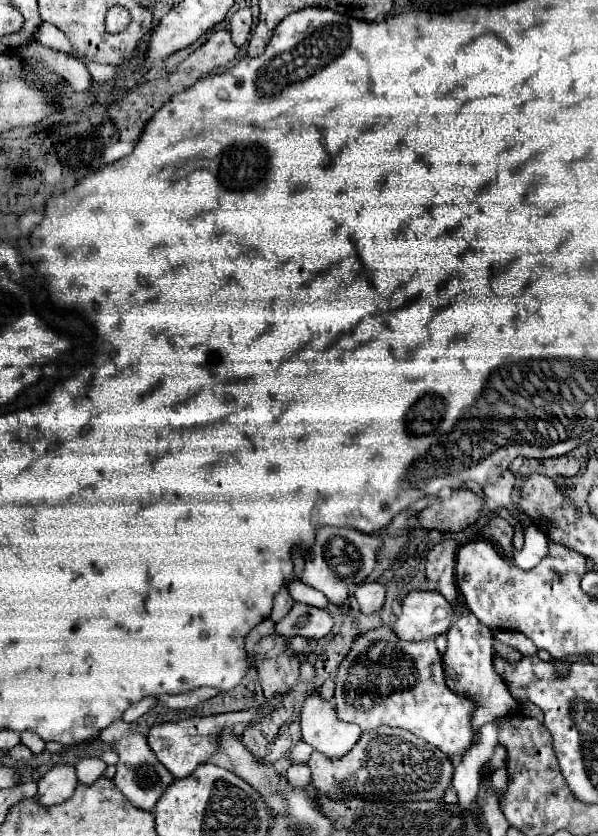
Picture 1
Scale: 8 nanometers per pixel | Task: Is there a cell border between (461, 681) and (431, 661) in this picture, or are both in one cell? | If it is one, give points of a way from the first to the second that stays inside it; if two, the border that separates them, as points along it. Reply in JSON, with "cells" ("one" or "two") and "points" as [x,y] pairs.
{"cells":"two","points":[[443,656],[443,668],[448,687],[456,690],[456,693],[469,696],[469,698],[472,698],[477,703],[473,719]]}

